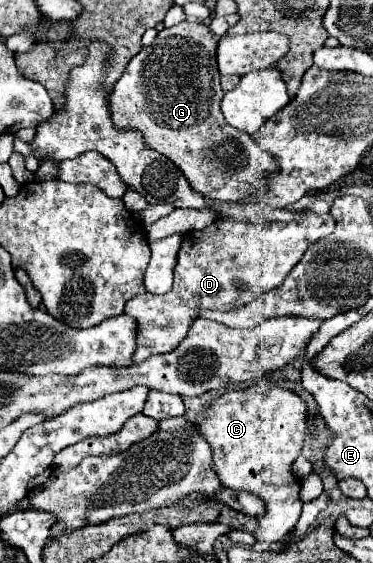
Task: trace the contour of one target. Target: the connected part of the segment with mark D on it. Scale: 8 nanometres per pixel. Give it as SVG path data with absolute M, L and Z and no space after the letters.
M306 214L300 220L292 222L270 222L266 226L254 226L248 222L236 222L236 220L216 220L210 226L202 230L194 230L190 234L182 236L182 246L178 252L178 262L174 268L174 286L170 292L156 296L156 294L138 294L132 300L126 302L126 314L136 320L138 332L136 332L136 350L132 360L144 362L146 358L154 354L164 354L174 350L182 338L186 338L188 328L198 318L198 310L236 310L238 306L250 304L254 298L258 298L262 292L278 288L288 272L300 262L306 248L320 238L326 238L334 232L334 218L330 214Z

